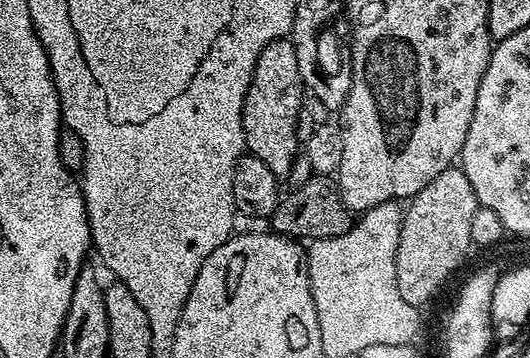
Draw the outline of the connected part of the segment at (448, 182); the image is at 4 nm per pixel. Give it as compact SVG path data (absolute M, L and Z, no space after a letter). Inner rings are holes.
M458 165L444 169L440 177L432 177L432 181L409 200L396 251L396 285L400 285L400 297L404 297L408 305L425 308L425 303L437 297L450 274L465 261L466 254L472 251L472 213L476 213L478 207L472 181L468 181Z

